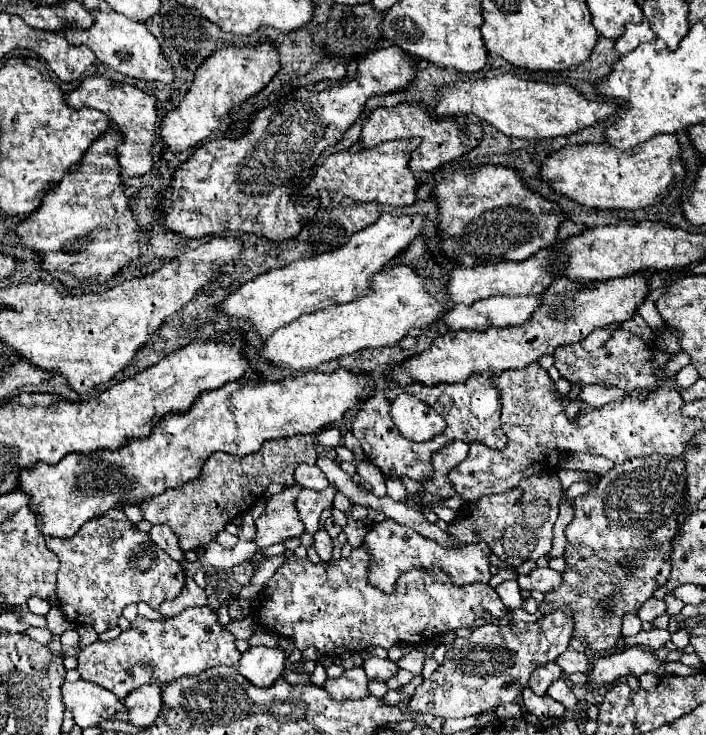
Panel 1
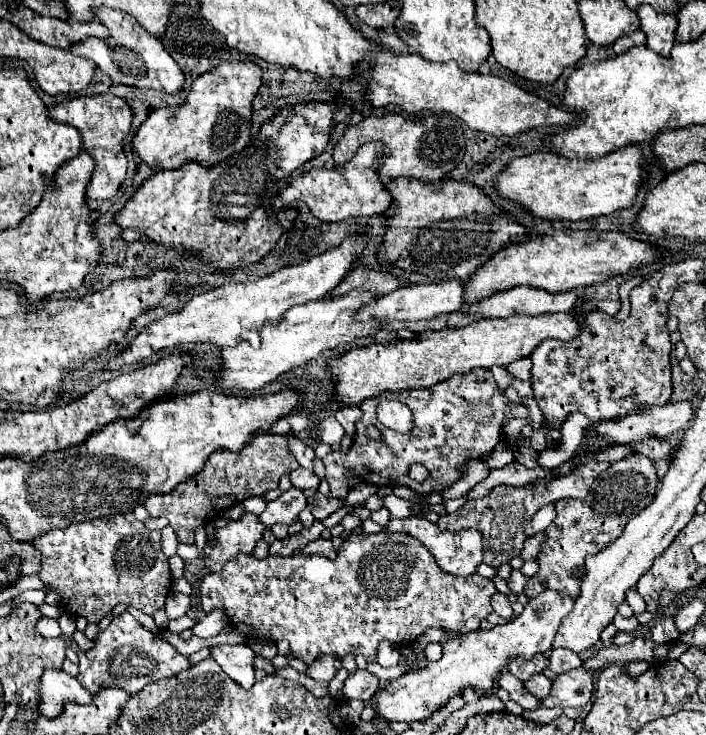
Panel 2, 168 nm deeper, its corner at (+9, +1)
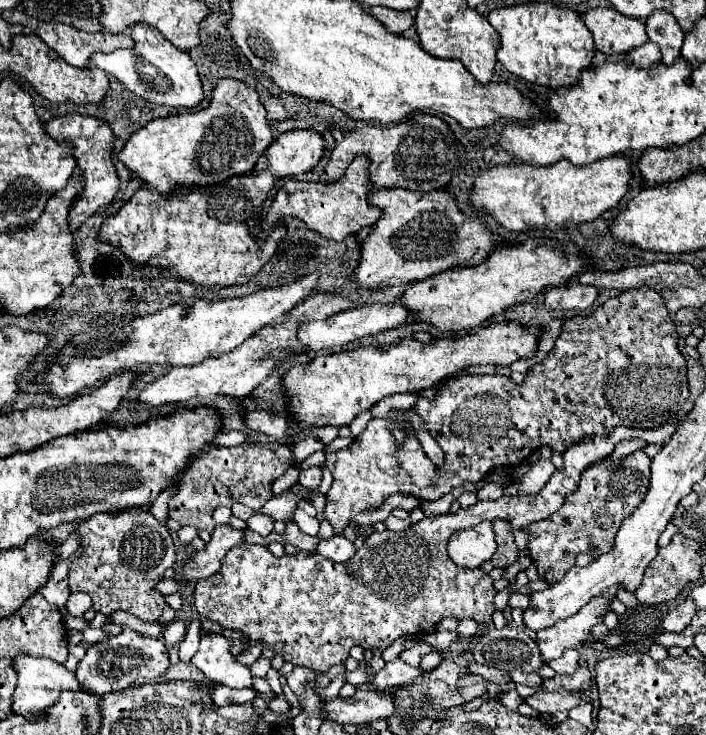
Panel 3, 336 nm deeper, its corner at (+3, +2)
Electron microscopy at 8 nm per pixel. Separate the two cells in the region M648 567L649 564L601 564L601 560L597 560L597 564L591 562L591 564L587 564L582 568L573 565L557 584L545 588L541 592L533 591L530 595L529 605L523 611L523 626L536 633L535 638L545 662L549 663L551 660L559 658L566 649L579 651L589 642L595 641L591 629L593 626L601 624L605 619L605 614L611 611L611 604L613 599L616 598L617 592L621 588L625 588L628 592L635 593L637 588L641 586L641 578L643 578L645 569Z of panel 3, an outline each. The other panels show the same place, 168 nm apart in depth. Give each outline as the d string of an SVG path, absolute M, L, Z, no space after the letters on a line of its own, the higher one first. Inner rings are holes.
M597 560L597 564L591 562L582 568L573 565L557 584L545 588L541 592L533 591L530 595L529 605L523 611L523 626L534 633L552 628L560 620L577 614L579 609L588 604L591 598L606 592L615 584L622 584L628 592L635 593L641 586L641 578L648 567L649 564L601 564L601 560Z
M622 584L613 585L606 592L591 598L577 614L560 620L552 628L538 631L535 638L545 662L559 658L566 649L579 651L589 642L595 641L591 629L603 622L621 588L623 589Z

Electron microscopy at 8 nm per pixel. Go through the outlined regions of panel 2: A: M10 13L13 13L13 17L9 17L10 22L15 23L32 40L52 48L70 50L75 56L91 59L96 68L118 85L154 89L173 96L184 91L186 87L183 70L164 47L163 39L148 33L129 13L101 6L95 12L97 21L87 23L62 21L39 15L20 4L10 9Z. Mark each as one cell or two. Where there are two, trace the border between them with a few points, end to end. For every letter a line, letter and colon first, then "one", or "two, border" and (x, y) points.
A: two, border (97, 21), (107, 29), (109, 35), (104, 39), (89, 36), (76, 41), (70, 49)

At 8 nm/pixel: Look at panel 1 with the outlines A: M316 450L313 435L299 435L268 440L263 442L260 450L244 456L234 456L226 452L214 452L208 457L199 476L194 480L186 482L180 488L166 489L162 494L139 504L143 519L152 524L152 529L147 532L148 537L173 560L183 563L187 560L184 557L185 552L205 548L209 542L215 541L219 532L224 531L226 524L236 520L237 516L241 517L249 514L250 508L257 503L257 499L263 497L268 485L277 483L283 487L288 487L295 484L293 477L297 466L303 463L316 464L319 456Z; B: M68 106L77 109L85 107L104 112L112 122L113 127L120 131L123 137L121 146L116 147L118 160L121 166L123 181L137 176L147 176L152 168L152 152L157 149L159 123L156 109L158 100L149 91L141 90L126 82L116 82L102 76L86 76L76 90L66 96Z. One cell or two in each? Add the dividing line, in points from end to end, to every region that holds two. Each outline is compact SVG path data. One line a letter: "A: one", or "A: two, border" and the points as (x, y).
A: two, border (152, 525), (165, 525), (177, 537), (178, 546), (184, 552)
B: one

